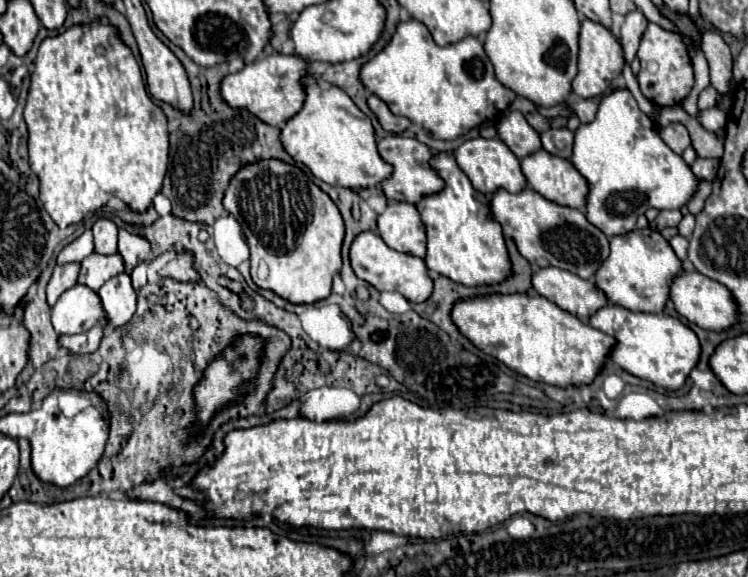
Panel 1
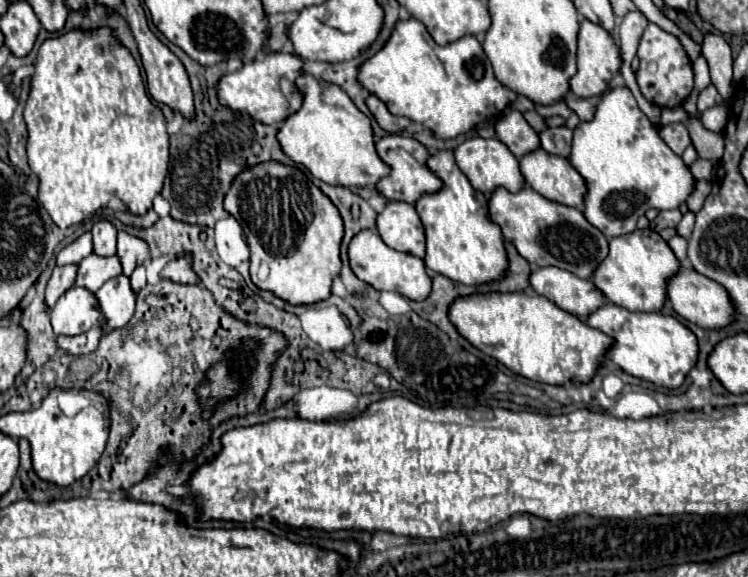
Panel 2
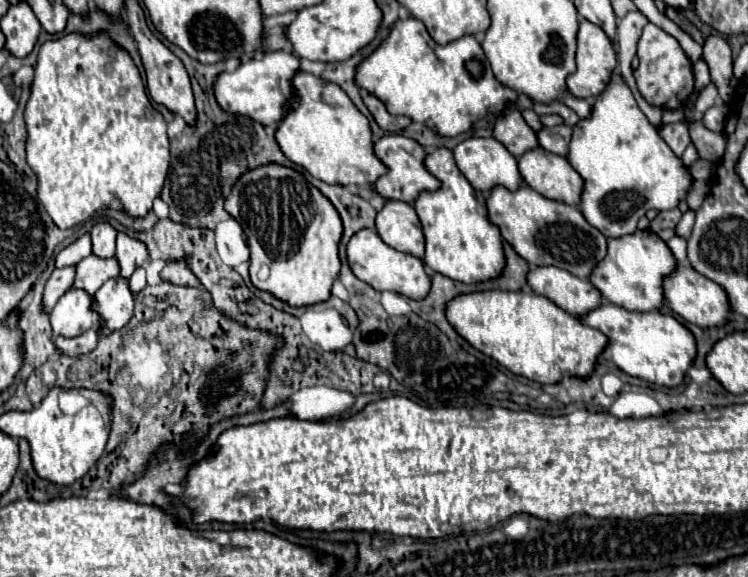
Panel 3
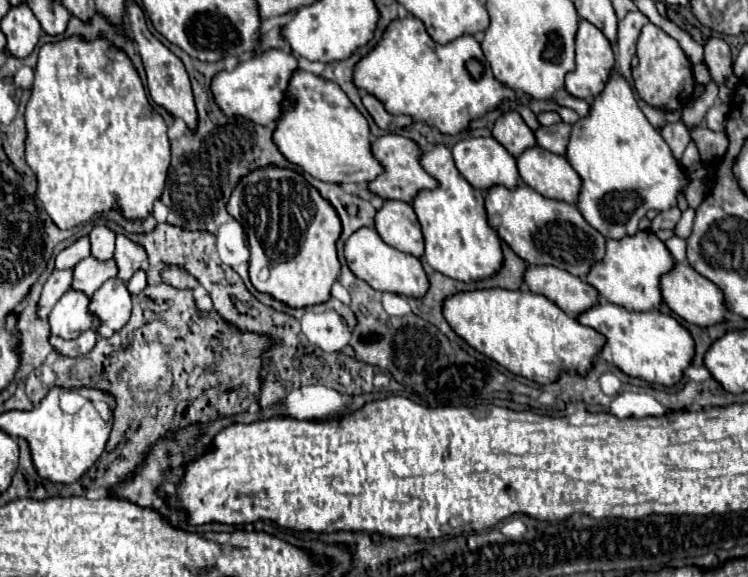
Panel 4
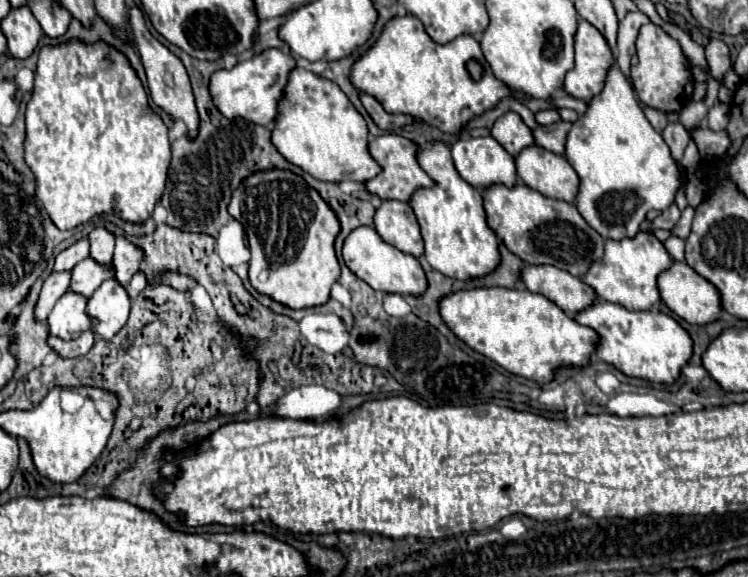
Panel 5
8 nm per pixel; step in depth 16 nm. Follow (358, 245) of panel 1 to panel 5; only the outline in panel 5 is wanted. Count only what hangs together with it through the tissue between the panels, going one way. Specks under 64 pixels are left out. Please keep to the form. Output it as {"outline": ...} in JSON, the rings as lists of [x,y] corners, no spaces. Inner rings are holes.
{"outline":[[[364,226],[364,228],[356,228],[356,232],[352,232],[346,242],[344,242],[344,248],[342,248],[342,254],[344,254],[344,260],[346,260],[346,266],[360,278],[364,280],[366,284],[370,284],[374,290],[380,290],[380,292],[396,292],[396,294],[410,294],[410,296],[420,296],[426,292],[428,288],[428,280],[426,280],[426,274],[420,266],[420,262],[410,256],[410,254],[404,254],[396,248],[392,248],[390,244],[386,244],[378,232],[370,226]]]}

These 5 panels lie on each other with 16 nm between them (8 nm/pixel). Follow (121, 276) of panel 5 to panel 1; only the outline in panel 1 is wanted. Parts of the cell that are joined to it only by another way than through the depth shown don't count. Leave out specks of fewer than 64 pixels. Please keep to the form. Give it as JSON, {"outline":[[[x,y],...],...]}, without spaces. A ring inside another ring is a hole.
{"outline":[[[120,230],[118,234],[118,252],[124,256],[124,264],[126,270],[124,272],[132,272],[132,268],[136,264],[140,264],[140,260],[152,260],[152,250],[150,250],[150,242],[138,234],[132,234],[128,230]]]}

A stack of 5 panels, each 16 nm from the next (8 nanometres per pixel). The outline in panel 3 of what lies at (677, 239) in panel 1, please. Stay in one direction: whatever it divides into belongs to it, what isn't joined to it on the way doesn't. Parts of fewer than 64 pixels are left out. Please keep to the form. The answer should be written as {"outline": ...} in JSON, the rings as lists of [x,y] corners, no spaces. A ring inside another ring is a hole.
{"outline":[[[674,236],[674,238],[670,238],[666,244],[670,246],[672,254],[676,256],[676,260],[678,260],[682,266],[690,266],[690,262],[688,262],[688,258],[686,258],[686,240],[684,240],[684,238]]]}

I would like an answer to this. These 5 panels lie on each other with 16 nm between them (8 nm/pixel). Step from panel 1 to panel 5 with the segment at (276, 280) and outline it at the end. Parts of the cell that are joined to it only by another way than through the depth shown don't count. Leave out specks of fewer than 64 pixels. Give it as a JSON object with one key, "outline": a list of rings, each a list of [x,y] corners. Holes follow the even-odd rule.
{"outline":[[[280,168],[254,172],[232,192],[228,212],[244,226],[250,244],[250,282],[270,298],[290,306],[308,308],[326,304],[330,288],[340,276],[334,242],[340,220],[330,204],[308,182]],[[266,272],[266,278],[260,278]]]}

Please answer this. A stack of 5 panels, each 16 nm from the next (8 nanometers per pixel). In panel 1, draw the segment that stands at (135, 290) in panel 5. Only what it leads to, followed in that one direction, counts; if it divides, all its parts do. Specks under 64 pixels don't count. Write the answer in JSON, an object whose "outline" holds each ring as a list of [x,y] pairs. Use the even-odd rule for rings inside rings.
{"outline":[[[140,262],[134,270],[132,270],[132,282],[136,284],[136,288],[142,288],[146,284],[146,270],[148,270],[148,264],[146,262]]]}

